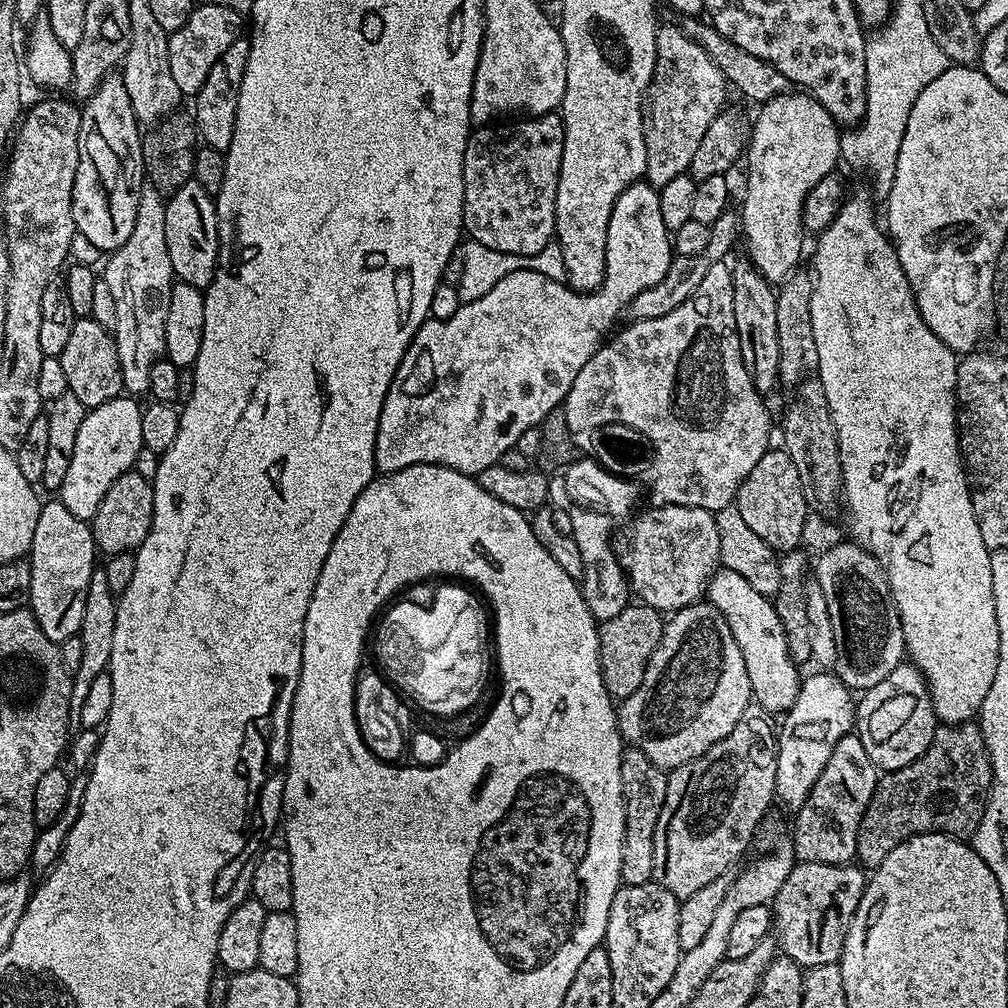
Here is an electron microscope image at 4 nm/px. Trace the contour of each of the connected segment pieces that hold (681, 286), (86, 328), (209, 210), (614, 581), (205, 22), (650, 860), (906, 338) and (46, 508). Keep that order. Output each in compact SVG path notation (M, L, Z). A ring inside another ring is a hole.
M732 210L724 211L721 217L711 224L711 229L712 237L710 242L706 242L706 250L693 256L673 255L670 270L666 270L662 282L650 286L650 290L642 290L642 294L638 294L632 299L626 312L627 315L632 315L633 321L662 318L666 314L670 314L670 310L678 310L678 306L682 306L682 302L686 302L686 298L690 298L690 294L694 294L694 290L698 290L698 285L702 283L702 278L706 278L710 266L721 263L725 259L724 255L735 244L738 244L738 233L741 231L739 215Z
M78 318L74 322L74 330L70 330L70 339L59 356L62 370L66 374L68 391L82 402L87 410L102 406L102 402L110 402L124 392L122 382L122 366L118 362L118 346L115 335L96 320Z
M195 179L183 184L177 192L167 197L166 210L166 251L170 253L173 277L181 284L189 284L201 290L207 289L214 278L216 265L220 263L220 235L216 225L216 201L213 193L207 192Z
M593 508L571 509L568 520L574 542L578 542L578 551L582 554L582 566L584 574L579 581L580 593L584 596L586 606L590 614L603 622L614 618L614 614L622 614L622 610L630 603L630 585L627 576L624 575L624 567L620 565L620 559L616 557L614 544L613 517L604 512L595 512ZM629 596L629 597L628 597Z
M211 2L197 3L193 7L190 18L186 18L186 26L182 30L174 30L168 38L168 57L170 58L170 74L178 85L181 97L194 98L198 90L202 90L202 82L210 74L214 62L222 58L222 53L235 40L241 39L246 20L241 13L230 6L214 6Z
M628 746L620 759L620 773L624 795L624 845L620 879L630 886L642 886L654 877L654 830L658 830L658 818L666 802L668 772L650 762L642 750Z
M867 191L851 193L850 198L845 199L840 207L840 212L830 222L827 229L820 232L815 237L816 253L812 256L812 268L810 267L811 275L814 277L812 282L812 293L810 294L810 326L814 326L814 343L818 346L818 379L822 382L822 386L826 390L826 402L830 406L830 414L832 421L836 427L838 434L838 450L840 451L840 461L842 462L842 478L844 486L842 489L843 499L848 504L848 524L852 527L851 539L859 544L861 548L865 548L868 553L875 556L880 561L880 565L884 567L884 572L888 575L888 594L891 603L894 605L894 611L899 614L902 622L902 634L904 635L904 647L906 656L911 663L915 664L916 669L921 672L925 680L928 682L928 693L932 699L932 705L936 711L937 721L941 725L946 724L967 724L979 713L982 702L986 702L986 694L990 694L990 685L994 683L994 673L998 670L998 618L994 614L994 578L990 570L990 562L992 561L992 552L982 542L982 530L978 530L978 518L974 518L974 506L972 505L972 492L968 488L968 473L964 470L964 459L960 457L960 437L956 426L956 366L958 363L957 353L951 352L949 348L938 339L937 336L926 326L926 322L922 318L922 314L916 305L916 299L912 293L910 282L906 278L906 274L902 270L902 262L898 262L898 254L896 246L892 243L887 231L883 227L876 225L876 212L872 209L873 201L870 199Z
M58 498L41 503L38 526L34 526L34 538L30 553L31 608L42 634L55 644L77 635L82 626L82 610L86 610L86 590L97 567L98 549L94 542L92 525L82 518L74 518L70 510Z

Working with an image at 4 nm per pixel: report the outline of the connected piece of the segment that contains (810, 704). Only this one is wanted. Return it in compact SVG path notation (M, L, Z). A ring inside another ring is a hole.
M816 670L813 676L805 675L800 682L798 698L794 706L789 708L783 717L784 725L778 728L778 751L776 754L776 794L775 799L780 800L791 810L798 810L806 802L812 789L812 781L818 774L822 774L822 766L830 762L830 754L834 754L834 746L838 738L849 735L856 722L857 701L852 700L853 693L840 681L840 677L828 670Z

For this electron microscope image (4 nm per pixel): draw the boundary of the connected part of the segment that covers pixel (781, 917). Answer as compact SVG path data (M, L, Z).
M798 862L795 864L790 870L786 882L782 882L782 890L778 890L778 894L770 905L772 926L779 951L794 962L798 962L800 967L805 970L837 963L844 949L848 927L858 910L858 902L864 893L865 883L865 869L855 863L819 864L810 862L806 864Z

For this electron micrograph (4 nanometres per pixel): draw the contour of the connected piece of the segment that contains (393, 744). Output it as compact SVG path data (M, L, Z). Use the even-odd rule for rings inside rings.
M374 666L362 676L358 682L356 704L358 704L358 720L362 726L362 740L376 752L376 760L381 766L406 766L406 770L428 770L444 766L446 760L446 736L448 718L438 718L434 714L424 714L424 706L412 702L410 694L399 690L380 692L382 673Z

